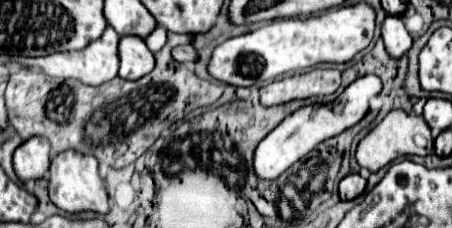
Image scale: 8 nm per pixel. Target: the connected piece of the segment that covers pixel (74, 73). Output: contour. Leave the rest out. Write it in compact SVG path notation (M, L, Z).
M107 26L103 36L99 40L91 42L83 50L59 52L59 54L51 54L51 56L45 56L45 58L19 58L19 62L23 66L39 66L45 74L49 74L53 78L65 78L65 80L73 78L73 80L79 80L79 82L89 84L89 86L101 86L101 84L105 84L105 82L109 82L117 76L117 70L119 70L119 54L117 54L119 40L121 40L121 36L111 26Z

